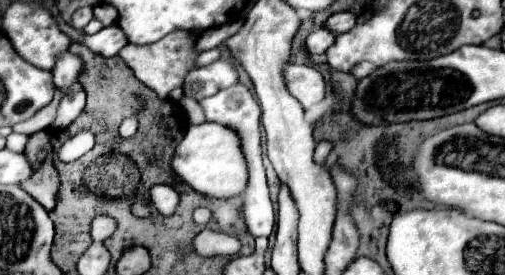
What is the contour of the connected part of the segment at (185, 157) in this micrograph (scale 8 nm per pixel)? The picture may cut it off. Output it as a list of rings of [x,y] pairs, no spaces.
[[[215,122],[187,128],[171,158],[171,170],[179,182],[185,182],[189,188],[209,198],[233,198],[247,186],[247,166],[239,148],[239,138],[233,130]]]

